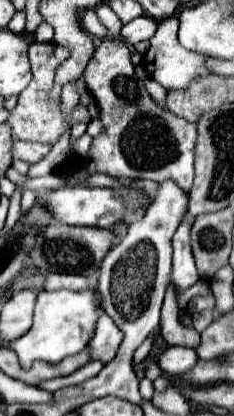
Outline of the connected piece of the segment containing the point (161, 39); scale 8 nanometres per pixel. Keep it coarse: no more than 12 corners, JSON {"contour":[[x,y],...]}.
{"contour":[[179,21],[157,23],[143,55],[147,75],[167,91],[187,91],[211,75],[207,55],[185,49]]}

